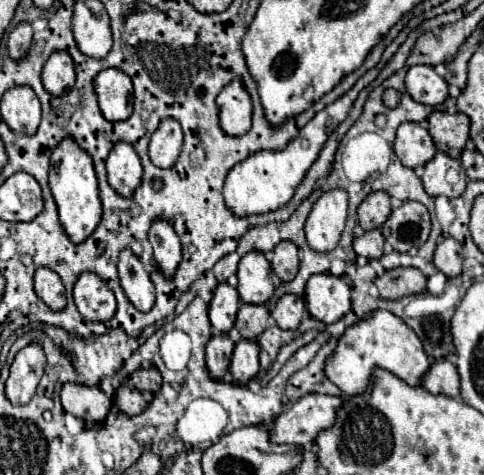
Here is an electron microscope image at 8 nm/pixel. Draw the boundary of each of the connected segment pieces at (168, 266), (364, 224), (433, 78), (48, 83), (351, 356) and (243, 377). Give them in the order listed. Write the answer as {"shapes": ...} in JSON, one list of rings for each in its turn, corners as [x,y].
{"shapes":[[[[163,218],[153,220],[149,230],[149,242],[153,246],[153,258],[165,276],[171,276],[181,262],[181,240],[169,222]]],[[[377,190],[373,194],[369,194],[361,206],[357,208],[357,216],[359,216],[359,226],[363,230],[373,230],[379,228],[387,216],[391,214],[389,208],[389,194],[385,194],[383,190]]],[[[411,66],[405,76],[405,88],[415,102],[429,106],[437,106],[447,98],[447,82],[433,66]]],[[[53,52],[43,66],[41,80],[43,80],[43,86],[55,96],[69,92],[69,88],[75,84],[73,58],[65,52]]],[[[373,310],[367,314],[367,318],[361,318],[345,328],[345,332],[337,340],[333,354],[325,360],[325,376],[347,396],[361,394],[367,390],[371,370],[375,366],[393,372],[411,386],[417,386],[421,376],[429,368],[429,360],[423,352],[419,336],[407,326],[403,318],[395,316],[389,310]]],[[[241,338],[235,344],[231,356],[231,372],[233,382],[237,384],[247,384],[247,380],[259,372],[259,344],[255,340]]]]}

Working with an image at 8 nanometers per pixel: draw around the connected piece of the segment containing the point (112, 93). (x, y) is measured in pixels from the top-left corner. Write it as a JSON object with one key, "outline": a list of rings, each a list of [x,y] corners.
{"outline":[[[105,68],[93,80],[99,108],[109,122],[119,122],[133,112],[133,82],[117,68]]]}

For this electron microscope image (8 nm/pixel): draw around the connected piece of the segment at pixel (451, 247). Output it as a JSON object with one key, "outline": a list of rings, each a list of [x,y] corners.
{"outline":[[[451,236],[441,238],[439,244],[437,244],[437,248],[435,248],[433,264],[447,278],[459,276],[461,274],[461,266],[463,266],[463,246],[461,246],[461,242],[455,240],[455,238],[451,238]]]}

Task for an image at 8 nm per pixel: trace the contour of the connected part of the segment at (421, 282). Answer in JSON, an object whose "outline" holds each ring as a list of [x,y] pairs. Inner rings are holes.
{"outline":[[[393,268],[375,280],[381,298],[397,300],[425,290],[427,276],[417,268]]]}

